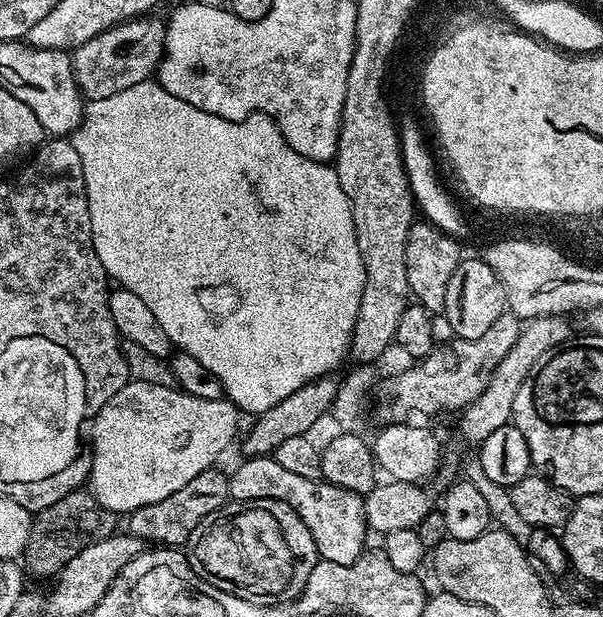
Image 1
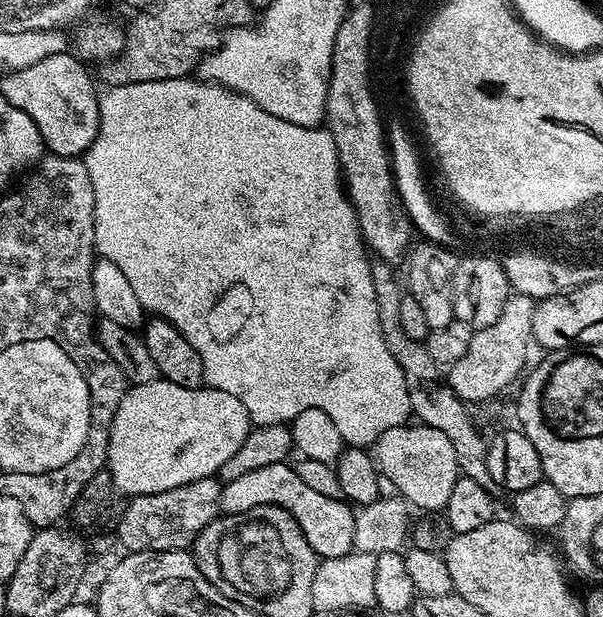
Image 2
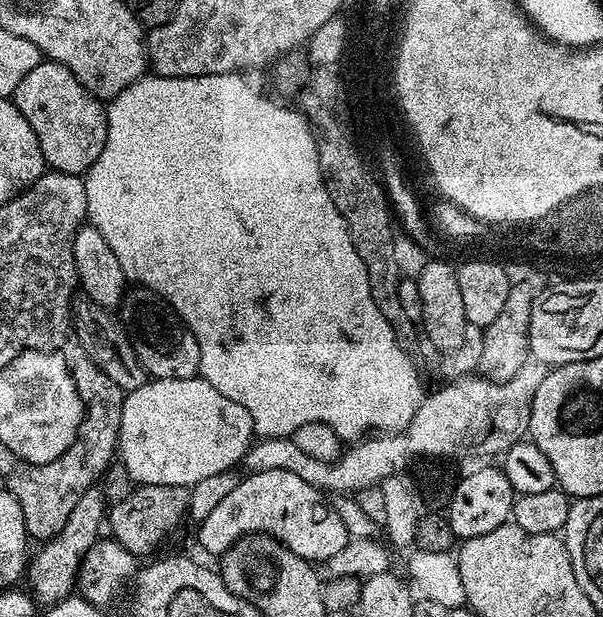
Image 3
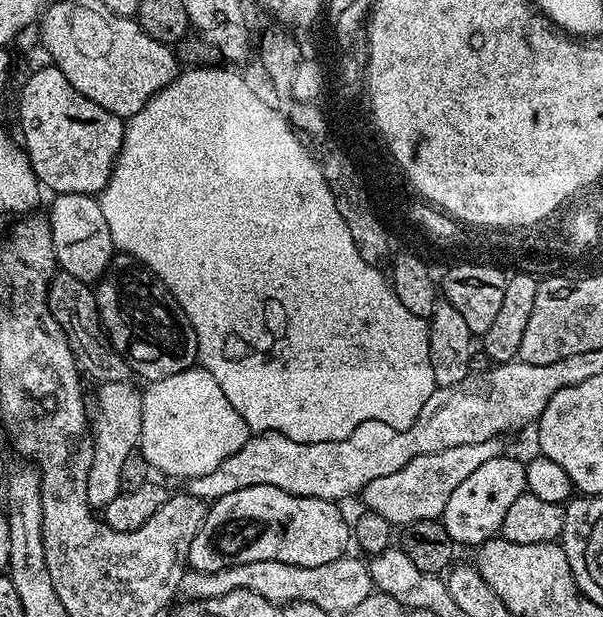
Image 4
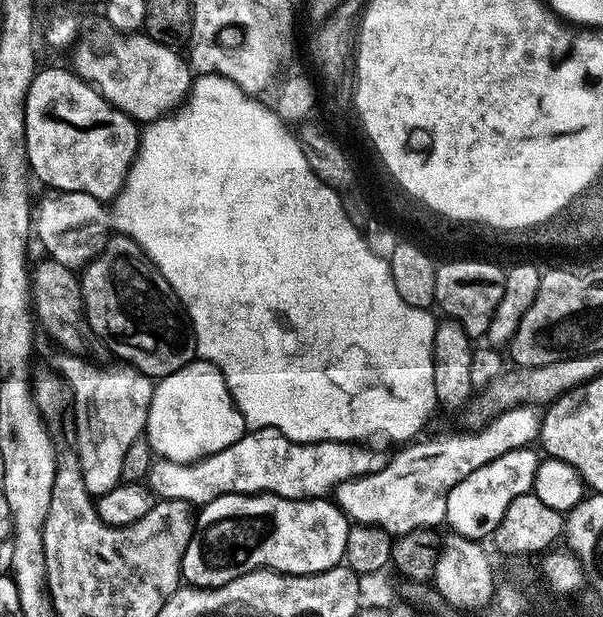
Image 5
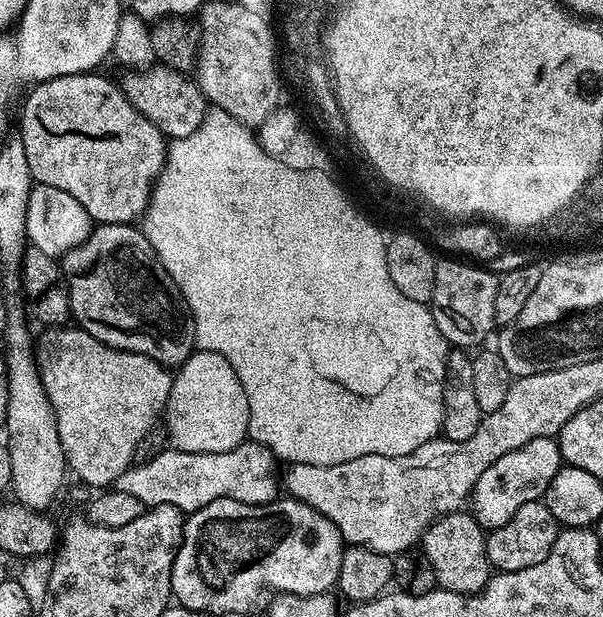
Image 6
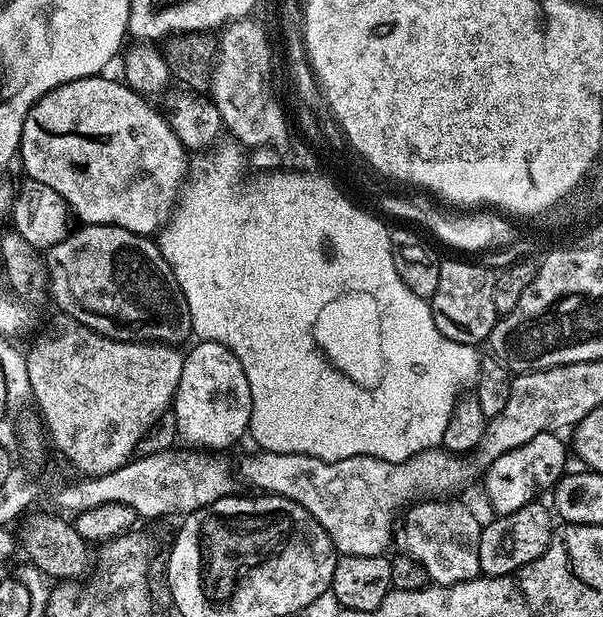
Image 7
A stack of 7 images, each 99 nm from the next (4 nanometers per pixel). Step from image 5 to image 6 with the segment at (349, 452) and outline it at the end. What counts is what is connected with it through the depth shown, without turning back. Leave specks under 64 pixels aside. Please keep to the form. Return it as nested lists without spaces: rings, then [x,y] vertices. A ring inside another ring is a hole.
[[[245,442],[225,452],[161,450],[154,458],[137,463],[123,472],[115,480],[114,488],[117,492],[134,494],[134,498],[148,508],[174,506],[185,514],[194,513],[215,500],[269,504],[282,492],[278,476],[272,473],[276,466],[278,460],[273,452],[264,444],[255,442]]]

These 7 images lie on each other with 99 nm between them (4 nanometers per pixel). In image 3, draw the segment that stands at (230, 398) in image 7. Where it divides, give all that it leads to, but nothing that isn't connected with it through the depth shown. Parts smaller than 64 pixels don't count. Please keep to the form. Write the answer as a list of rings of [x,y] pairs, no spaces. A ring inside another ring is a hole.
[[[199,375],[190,378],[148,378],[142,386],[127,393],[120,415],[120,442],[118,445],[119,463],[126,466],[129,478],[137,485],[182,486],[191,489],[202,478],[214,474],[232,472],[254,443],[254,433],[250,414],[238,402],[230,402],[210,382]]]

